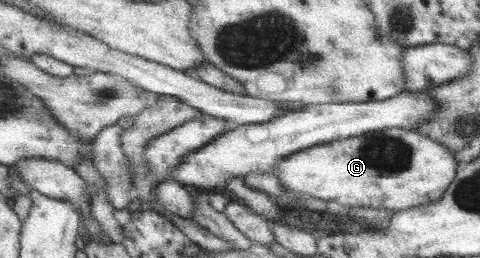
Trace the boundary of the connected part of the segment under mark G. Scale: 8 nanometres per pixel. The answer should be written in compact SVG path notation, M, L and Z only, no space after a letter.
M389 128L294 153L278 165L276 176L296 194L334 200L345 210L368 207L400 212L438 200L455 178L458 164L440 142L414 130Z

